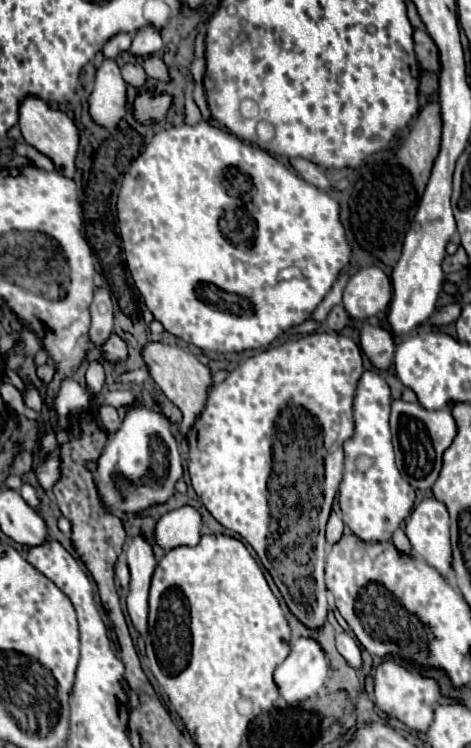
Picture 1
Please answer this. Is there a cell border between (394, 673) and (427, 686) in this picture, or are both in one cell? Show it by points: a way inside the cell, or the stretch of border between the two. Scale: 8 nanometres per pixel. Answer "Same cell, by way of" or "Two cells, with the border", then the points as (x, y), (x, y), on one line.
Same cell, by way of (408, 685)

